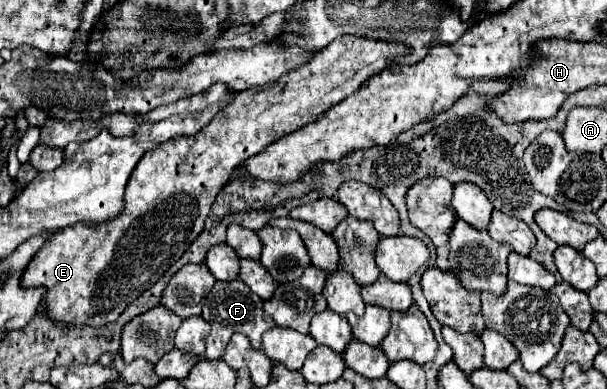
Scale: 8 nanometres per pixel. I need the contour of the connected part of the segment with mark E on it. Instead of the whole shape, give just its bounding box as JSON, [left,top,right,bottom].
[21,36,411,328]

